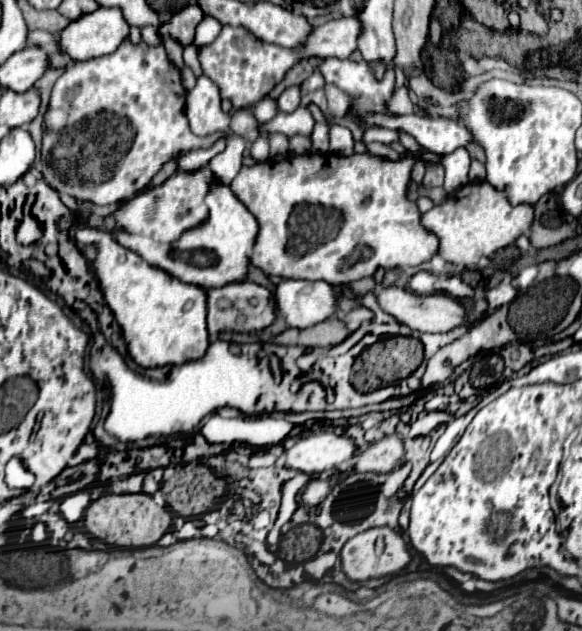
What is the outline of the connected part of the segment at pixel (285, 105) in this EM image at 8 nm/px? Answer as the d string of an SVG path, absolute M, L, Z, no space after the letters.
M288 87L276 101L280 113L292 113L300 105L300 87Z

